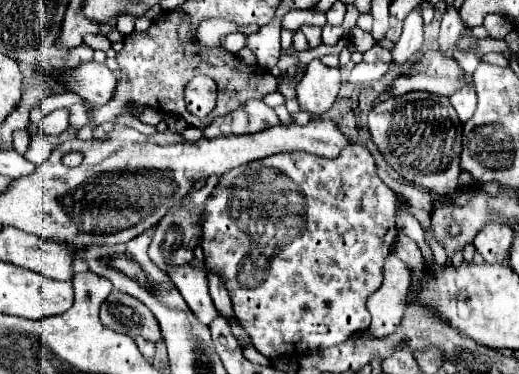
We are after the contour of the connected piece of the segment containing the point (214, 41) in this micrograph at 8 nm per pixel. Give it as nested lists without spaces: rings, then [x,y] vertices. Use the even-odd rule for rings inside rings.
[[[223,18],[205,20],[201,22],[197,29],[197,37],[202,44],[210,48],[220,47],[220,38],[233,32],[241,32],[247,36],[256,33],[259,30],[256,24],[239,26]]]

